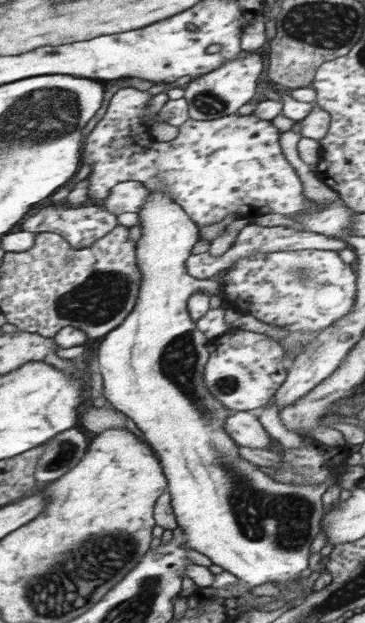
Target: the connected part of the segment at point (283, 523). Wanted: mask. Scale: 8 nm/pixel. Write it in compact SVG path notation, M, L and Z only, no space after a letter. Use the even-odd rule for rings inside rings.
M158 188L149 190L147 201L136 213L143 232L137 240L137 264L143 279L137 306L120 327L98 343L104 398L108 405L132 418L159 454L169 480L170 506L177 526L188 538L187 547L206 555L214 564L248 584L260 586L264 582L276 582L282 598L296 607L312 592L312 586L306 584L304 588L300 584L300 574L308 568L312 540L320 534L320 520L324 516L322 494L335 484L334 477L328 476L322 485L282 483L240 455L240 447L226 431L226 422L235 411L216 400L206 385L204 370L209 360L209 338L198 330L189 315L190 297L198 292L216 295L221 285L210 278L198 280L187 271L188 256L192 254L194 242L198 242L198 226L168 192Z

